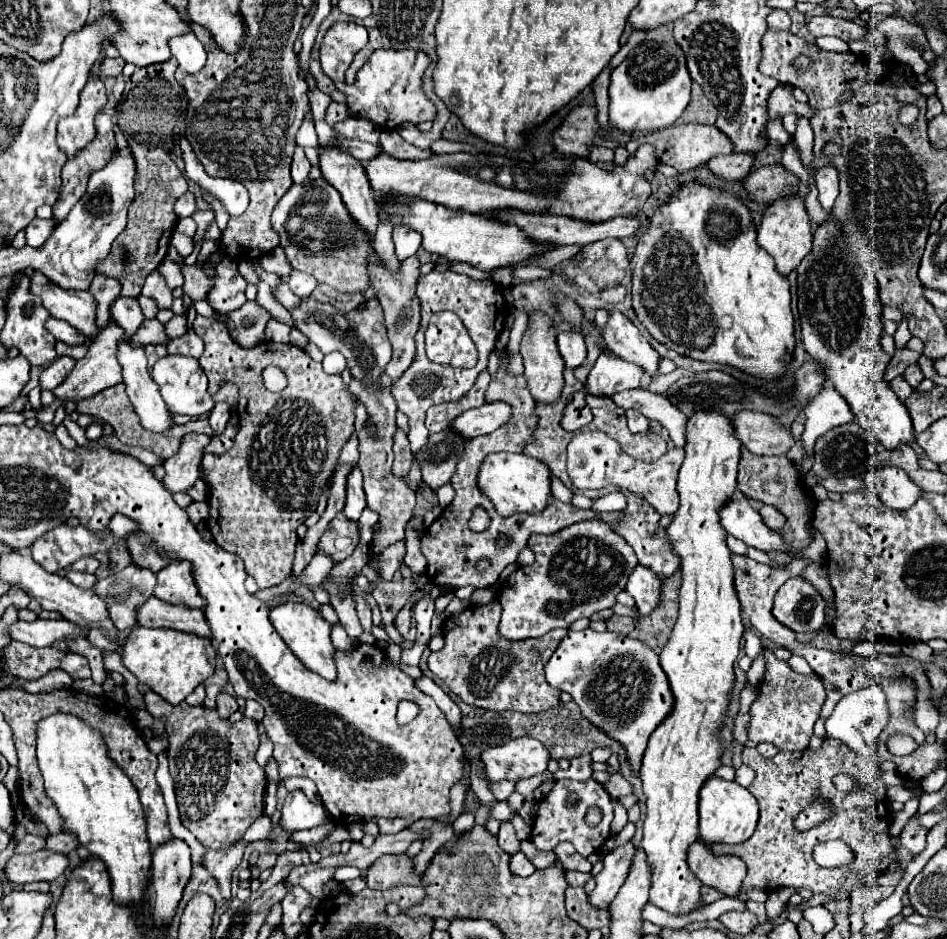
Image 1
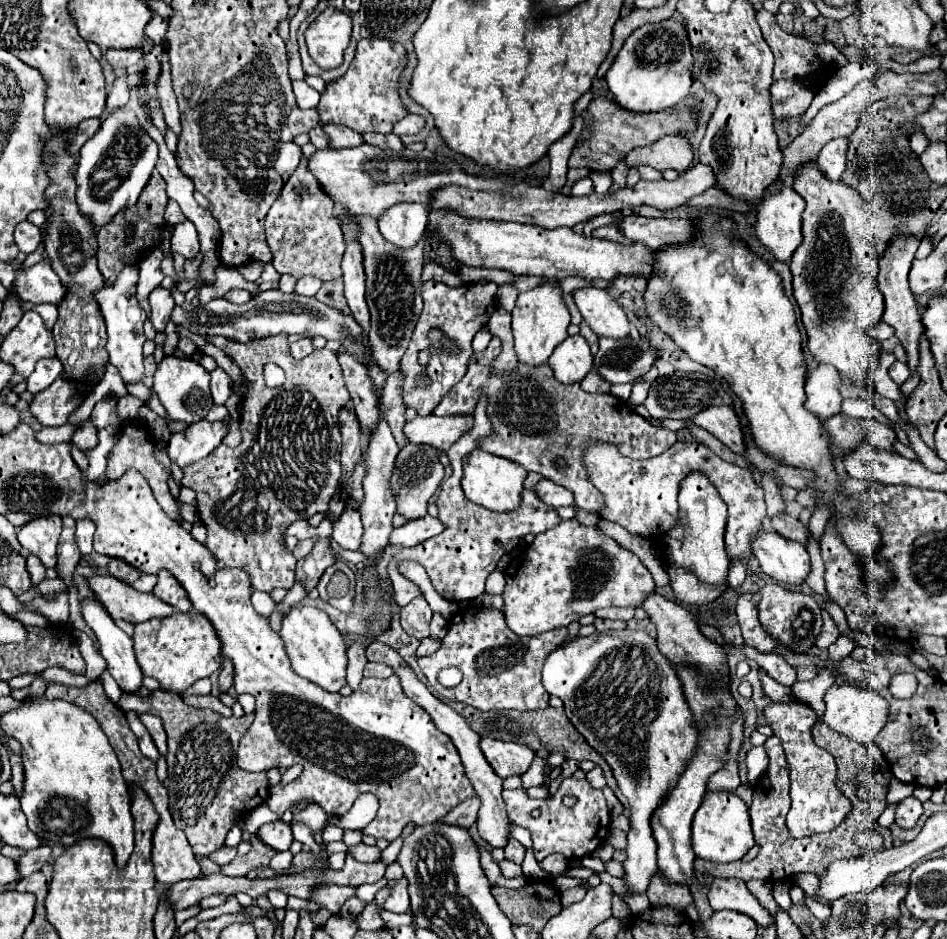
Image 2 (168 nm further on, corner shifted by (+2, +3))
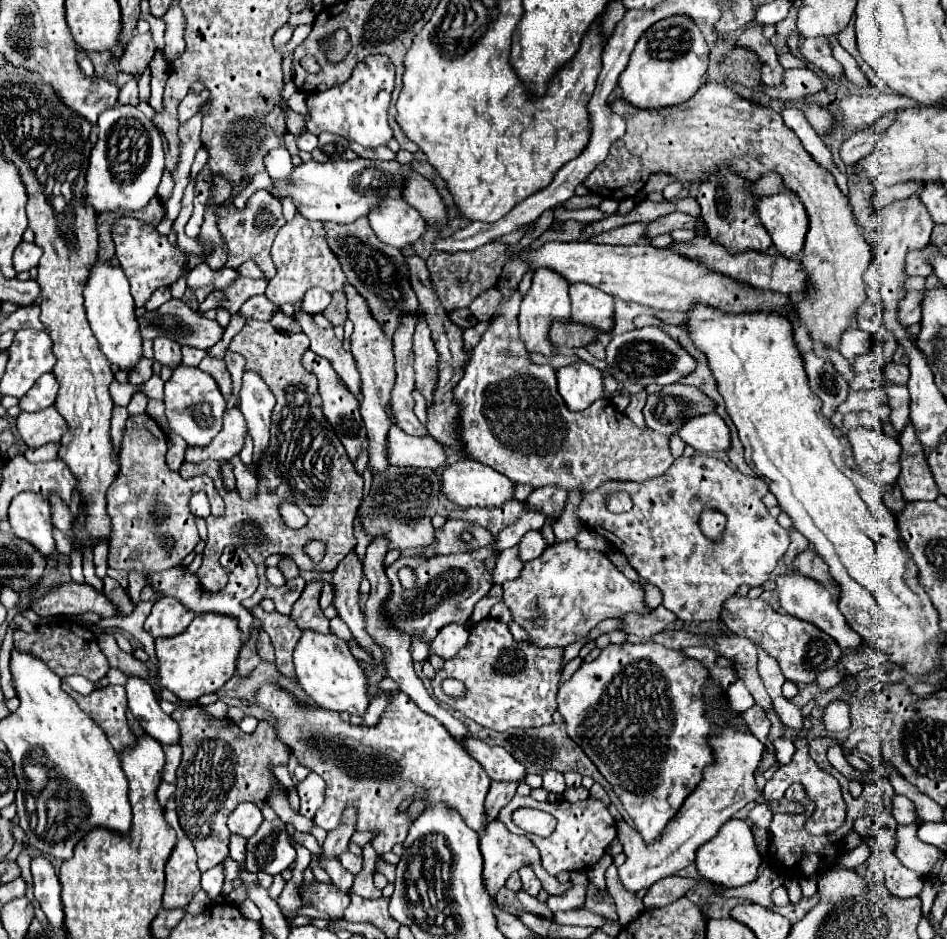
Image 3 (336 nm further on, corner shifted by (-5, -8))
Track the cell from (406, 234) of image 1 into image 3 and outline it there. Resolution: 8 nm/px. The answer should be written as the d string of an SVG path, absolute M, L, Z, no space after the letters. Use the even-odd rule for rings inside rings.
M382 199L368 213L368 221L378 239L390 243L396 249L414 245L426 231L420 213L404 199Z

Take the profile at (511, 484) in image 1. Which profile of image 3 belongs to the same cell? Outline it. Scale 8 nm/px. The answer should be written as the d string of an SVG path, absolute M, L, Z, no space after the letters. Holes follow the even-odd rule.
M458 459L454 465L446 465L440 471L440 491L442 495L452 501L460 509L468 507L500 507L502 503L512 499L514 481L506 479L502 473L474 461L474 459Z

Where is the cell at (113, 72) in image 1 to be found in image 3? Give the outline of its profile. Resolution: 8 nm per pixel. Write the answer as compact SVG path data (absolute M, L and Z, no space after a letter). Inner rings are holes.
M150 33L134 35L132 41L128 43L128 47L118 57L118 69L126 71L130 75L140 75L144 71L144 67L150 63L154 49L156 47L154 47Z

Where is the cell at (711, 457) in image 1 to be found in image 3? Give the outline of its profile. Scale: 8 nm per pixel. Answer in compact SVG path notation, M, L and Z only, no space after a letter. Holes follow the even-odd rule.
M708 509L708 511L702 511L702 515L700 515L700 527L710 539L718 539L722 535L724 523L726 523L726 517L718 511Z

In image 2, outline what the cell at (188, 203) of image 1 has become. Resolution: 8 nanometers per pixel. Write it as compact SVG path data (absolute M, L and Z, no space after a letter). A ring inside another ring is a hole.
M169 200L167 212L165 212L165 224L179 224L185 220L185 214L181 212L179 204L175 200Z

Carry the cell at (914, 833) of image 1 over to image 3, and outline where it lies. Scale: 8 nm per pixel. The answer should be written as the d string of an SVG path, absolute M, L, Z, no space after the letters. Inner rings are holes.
M894 795L892 797L892 815L902 825L916 823L916 809L914 809L912 801L904 795Z

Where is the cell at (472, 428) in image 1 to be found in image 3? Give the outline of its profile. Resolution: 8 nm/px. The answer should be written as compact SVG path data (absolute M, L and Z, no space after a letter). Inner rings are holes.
M392 425L388 431L388 463L396 467L430 467L444 465L444 447L432 437L412 437Z

